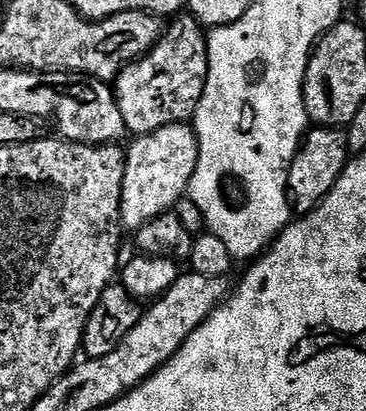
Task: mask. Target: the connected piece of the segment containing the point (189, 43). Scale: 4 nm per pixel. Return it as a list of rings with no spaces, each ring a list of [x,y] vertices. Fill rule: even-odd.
[[[179,16],[166,27],[163,39],[143,58],[130,62],[113,83],[115,100],[119,105],[118,117],[132,130],[132,135],[142,136],[157,132],[157,128],[186,123],[194,119],[195,109],[203,95],[207,79],[207,34],[198,20],[190,16]]]

